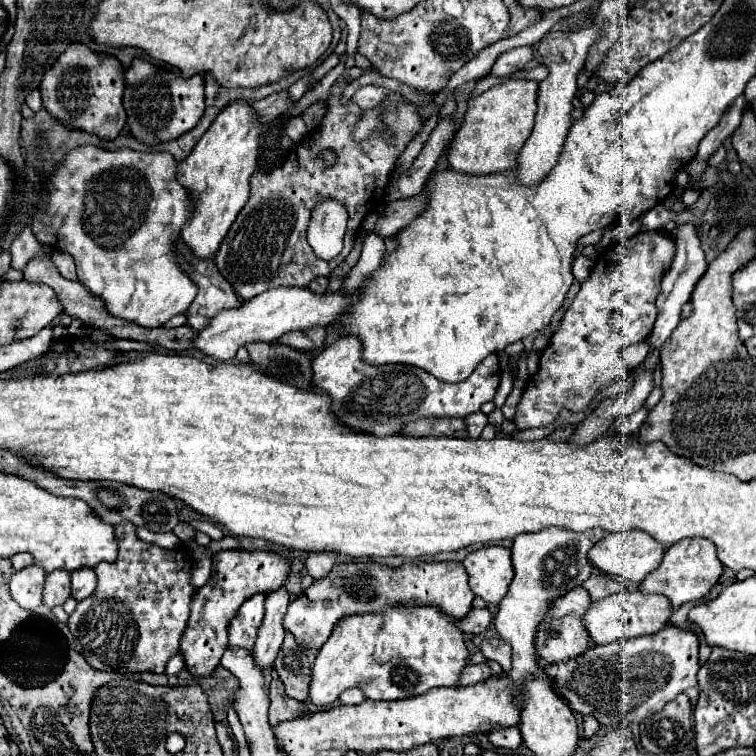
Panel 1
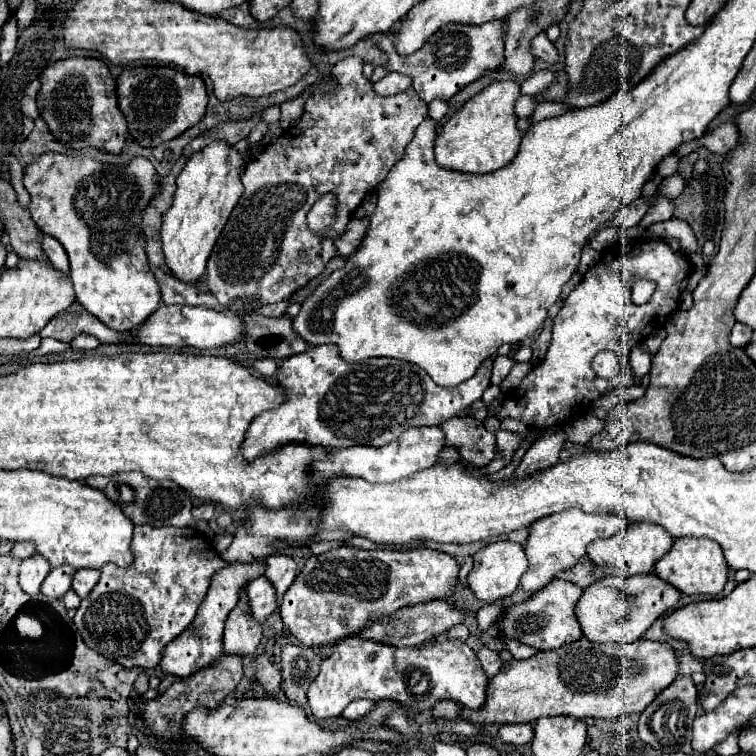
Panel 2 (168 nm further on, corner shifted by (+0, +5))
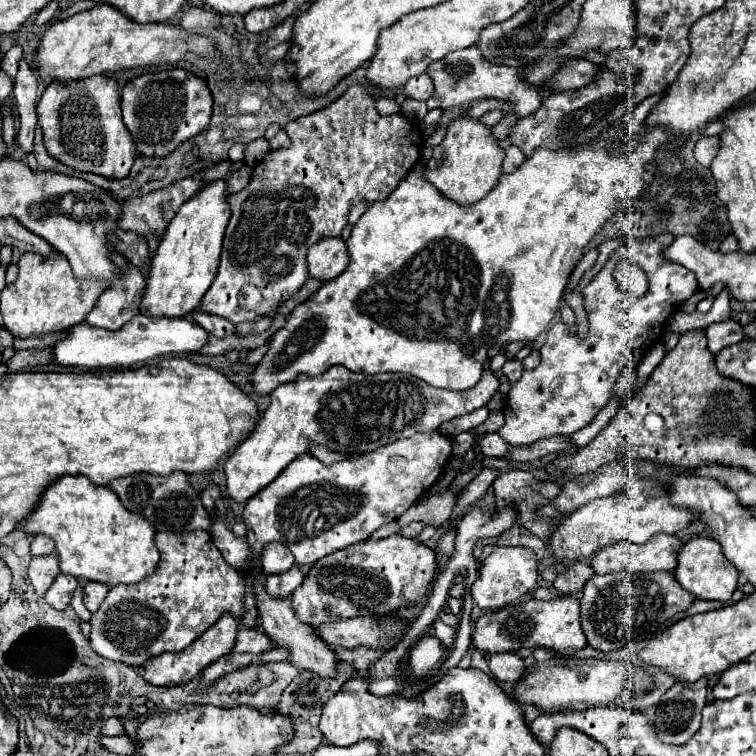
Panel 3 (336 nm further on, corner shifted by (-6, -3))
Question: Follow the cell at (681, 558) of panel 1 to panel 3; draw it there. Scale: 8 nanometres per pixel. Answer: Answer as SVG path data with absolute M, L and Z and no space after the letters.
M702 536L692 538L688 544L682 546L682 550L678 554L678 566L674 570L674 576L676 576L678 584L682 584L682 588L686 588L690 594L694 594L694 598L720 600L720 602L728 602L732 598L732 592L738 582L738 572L724 558L720 544L712 538L702 538Z

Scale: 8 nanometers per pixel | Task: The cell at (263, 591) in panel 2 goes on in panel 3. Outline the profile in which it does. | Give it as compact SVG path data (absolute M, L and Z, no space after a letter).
M292 566L292 570L286 574L268 576L264 588L274 598L286 598L286 596L292 596L292 592L302 584L302 580L304 580L304 576L298 570L298 566Z

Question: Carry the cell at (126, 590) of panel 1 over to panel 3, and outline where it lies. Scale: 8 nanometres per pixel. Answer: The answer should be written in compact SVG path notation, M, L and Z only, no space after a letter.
M194 530L188 534L156 532L156 546L160 550L160 562L156 570L150 576L142 578L138 584L112 586L98 612L94 612L90 618L90 644L94 652L108 660L126 662L134 668L142 668L150 658L156 658L164 652L184 650L224 612L230 612L234 618L238 618L242 612L244 584L236 568L226 564L222 552L218 552L212 536L206 530Z

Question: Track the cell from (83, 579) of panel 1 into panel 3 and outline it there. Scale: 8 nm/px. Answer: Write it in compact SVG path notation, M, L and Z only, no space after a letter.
M88 580L88 582L84 584L84 604L86 604L86 608L88 608L90 612L98 610L98 606L100 606L102 600L106 598L108 590L110 590L108 584L98 584L98 582L94 582L94 580Z

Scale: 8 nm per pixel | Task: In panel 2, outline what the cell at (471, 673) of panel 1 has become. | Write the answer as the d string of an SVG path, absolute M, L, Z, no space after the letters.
M482 648L476 652L478 654L478 660L482 664L482 668L486 670L486 674L492 678L500 672L502 668L502 660L500 660L500 654L496 650L490 650L490 648Z

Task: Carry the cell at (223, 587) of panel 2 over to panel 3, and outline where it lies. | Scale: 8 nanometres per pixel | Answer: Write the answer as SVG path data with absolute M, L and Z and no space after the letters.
M222 614L210 630L206 630L198 640L194 640L194 644L190 644L190 648L182 652L166 652L162 656L156 656L154 660L148 660L146 670L144 670L146 682L154 686L178 686L178 684L186 684L194 680L206 666L230 654L230 650L236 644L236 632L238 632L238 622L230 614Z

